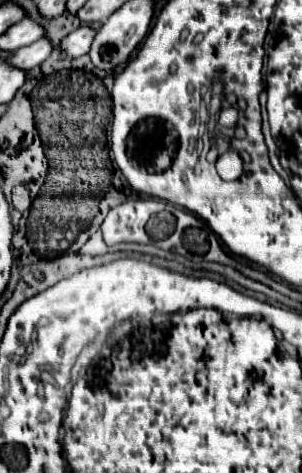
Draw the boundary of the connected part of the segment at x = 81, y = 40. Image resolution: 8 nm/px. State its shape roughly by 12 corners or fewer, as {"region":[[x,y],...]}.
{"region":[[81,26],[71,32],[61,48],[71,58],[91,50],[97,30]]}

